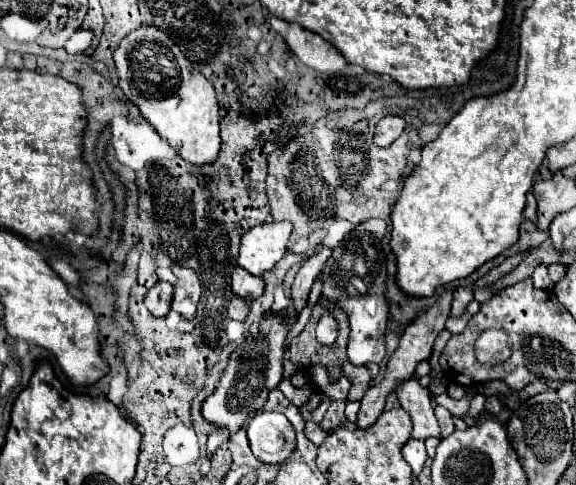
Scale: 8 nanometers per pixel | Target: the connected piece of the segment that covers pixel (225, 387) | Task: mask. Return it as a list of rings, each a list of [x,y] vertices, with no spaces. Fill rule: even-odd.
[[[283,314],[279,316],[263,316],[259,322],[259,334],[255,338],[245,338],[245,342],[229,356],[229,364],[225,374],[219,380],[219,386],[207,400],[203,402],[203,416],[213,426],[225,426],[229,432],[239,430],[267,402],[267,394],[281,382],[283,372],[283,342],[289,332],[287,326],[281,324]]]

